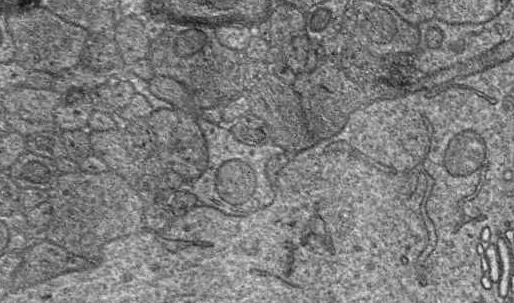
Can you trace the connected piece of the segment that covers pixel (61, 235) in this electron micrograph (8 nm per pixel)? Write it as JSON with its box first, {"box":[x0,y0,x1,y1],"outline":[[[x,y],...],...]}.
{"box":[43,171,146,264],"outline":[[[114,171],[61,173],[47,193],[52,219],[43,238],[92,264],[99,260],[105,243],[146,229],[145,202],[136,187]]]}

